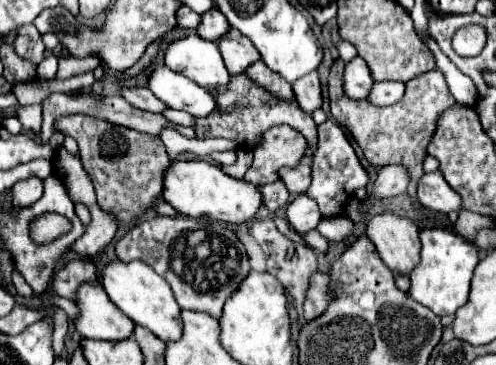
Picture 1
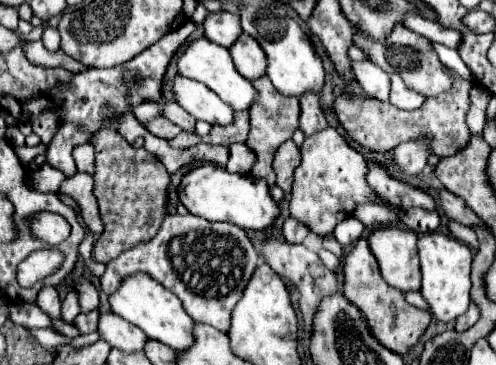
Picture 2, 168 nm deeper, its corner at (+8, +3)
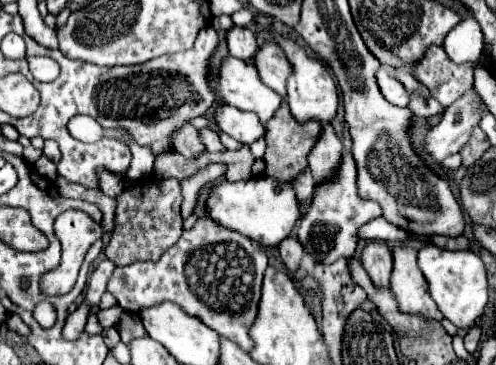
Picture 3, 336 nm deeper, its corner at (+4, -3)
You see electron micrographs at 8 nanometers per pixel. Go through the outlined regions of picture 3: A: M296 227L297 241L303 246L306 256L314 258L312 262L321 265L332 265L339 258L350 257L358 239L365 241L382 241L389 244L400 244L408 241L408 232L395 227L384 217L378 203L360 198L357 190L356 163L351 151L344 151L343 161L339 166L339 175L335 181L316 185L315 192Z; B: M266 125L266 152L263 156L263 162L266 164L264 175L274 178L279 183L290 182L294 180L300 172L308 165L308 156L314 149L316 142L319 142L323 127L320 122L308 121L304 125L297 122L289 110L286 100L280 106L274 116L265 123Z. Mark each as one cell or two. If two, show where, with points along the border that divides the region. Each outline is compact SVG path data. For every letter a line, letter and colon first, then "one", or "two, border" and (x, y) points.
A: two, border (380, 217), (372, 218), (364, 223), (358, 229), (357, 235), (359, 237)
B: one

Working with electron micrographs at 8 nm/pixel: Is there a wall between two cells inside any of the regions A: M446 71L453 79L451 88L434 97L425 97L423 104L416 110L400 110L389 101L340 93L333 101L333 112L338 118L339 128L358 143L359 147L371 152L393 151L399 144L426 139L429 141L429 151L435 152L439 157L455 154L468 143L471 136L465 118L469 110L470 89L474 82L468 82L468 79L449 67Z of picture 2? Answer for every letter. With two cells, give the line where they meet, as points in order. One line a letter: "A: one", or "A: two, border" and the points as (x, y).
A: one

